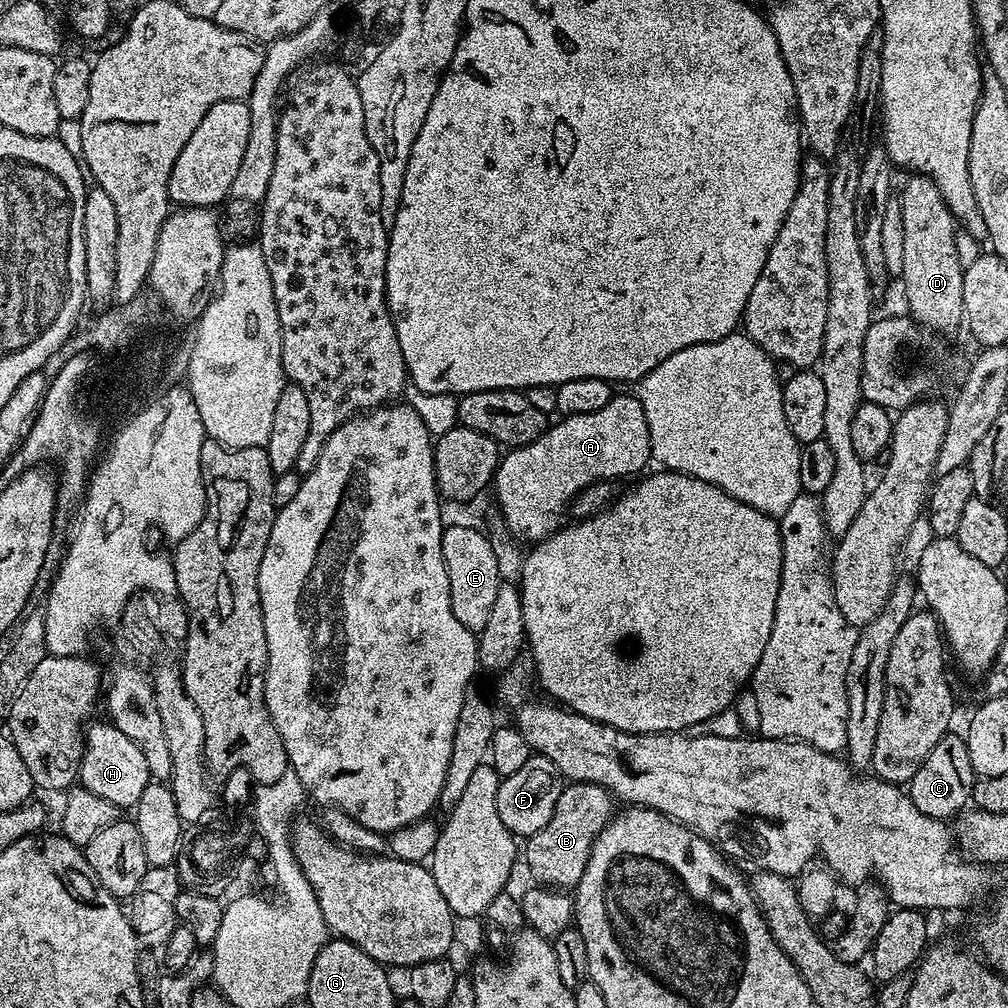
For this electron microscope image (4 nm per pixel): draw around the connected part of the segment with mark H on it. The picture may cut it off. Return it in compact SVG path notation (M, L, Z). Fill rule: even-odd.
M110 722L87 725L84 737L84 757L80 760L79 783L90 794L116 804L117 807L128 810L142 798L142 790L150 783L146 758L142 758L142 750L122 734Z

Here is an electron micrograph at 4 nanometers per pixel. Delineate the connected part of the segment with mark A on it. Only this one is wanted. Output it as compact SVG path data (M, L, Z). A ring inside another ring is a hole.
M616 394L610 402L606 402L606 406L602 406L602 410L594 410L590 414L574 414L557 421L541 436L534 438L534 442L505 451L496 468L494 500L504 516L506 526L520 542L539 542L545 540L551 532L557 532L562 526L560 515L563 514L564 507L567 504L569 507L586 486L597 484L600 480L619 482L623 476L635 477L643 473L643 468L652 460L650 430L646 426L646 414L642 414L639 395Z

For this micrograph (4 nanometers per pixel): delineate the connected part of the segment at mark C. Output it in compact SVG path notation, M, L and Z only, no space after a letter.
M950 730L942 738L938 738L934 750L926 754L926 762L918 766L918 774L914 774L914 778L908 781L906 791L914 802L914 806L922 810L922 814L935 820L948 822L951 821L950 818L955 812L963 813L969 807L972 787L975 786L977 779L977 774L970 762L967 739L961 733L959 736L956 730Z

